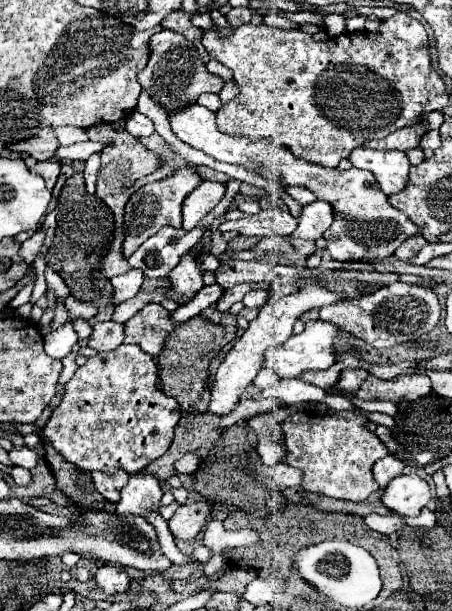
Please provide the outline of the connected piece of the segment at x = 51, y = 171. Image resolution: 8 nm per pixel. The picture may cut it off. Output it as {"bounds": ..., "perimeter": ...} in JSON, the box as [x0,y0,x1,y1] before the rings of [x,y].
{"bounds":[32,160,60,190],"perimeter":[[[58,160],[36,162],[36,164],[34,164],[34,168],[32,168],[32,172],[36,172],[36,174],[44,176],[44,180],[46,180],[48,188],[52,190],[52,186],[56,184],[56,180],[58,180],[58,174],[60,174],[60,162],[58,162]]]}

